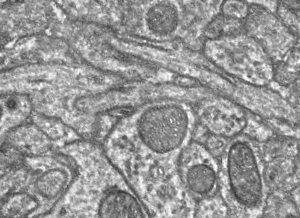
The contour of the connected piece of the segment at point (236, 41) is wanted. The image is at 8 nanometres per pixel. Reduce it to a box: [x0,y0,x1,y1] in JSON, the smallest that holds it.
[203,31,275,87]

